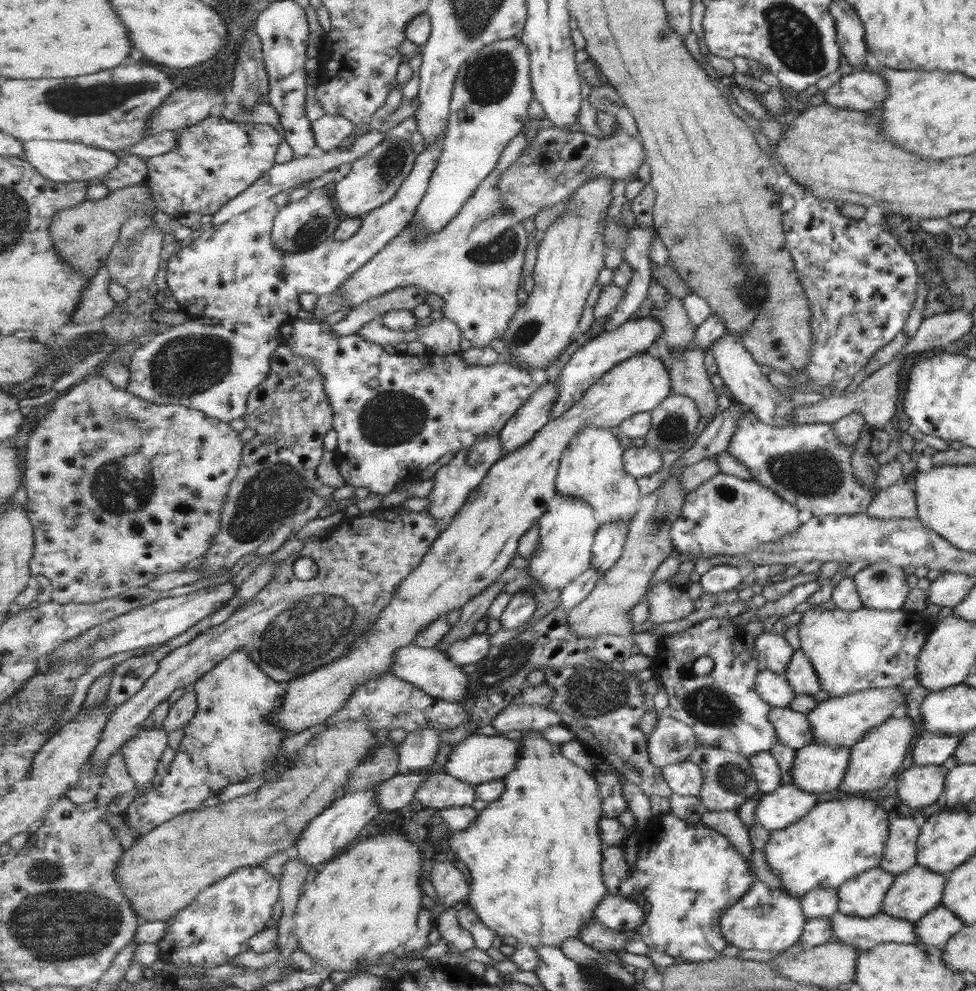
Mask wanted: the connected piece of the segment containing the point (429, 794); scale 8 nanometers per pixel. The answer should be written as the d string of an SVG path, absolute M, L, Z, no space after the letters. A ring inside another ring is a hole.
M449 774L429 776L415 798L423 805L443 809L451 806L470 805L477 800L477 787Z

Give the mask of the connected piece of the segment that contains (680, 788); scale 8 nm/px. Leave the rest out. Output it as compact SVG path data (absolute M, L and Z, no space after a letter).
M691 760L665 766L664 777L673 792L681 796L697 797L703 780L701 768Z

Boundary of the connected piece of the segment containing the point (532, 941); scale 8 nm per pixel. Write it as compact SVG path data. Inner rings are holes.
M537 730L525 731L523 738L519 739L523 743L523 752L521 752L521 760L518 768L511 774L507 775L505 785L507 790L501 795L499 800L495 800L483 809L479 818L462 831L452 832L448 838L445 856L455 856L457 860L463 862L469 870L471 881L469 882L469 895L467 896L467 906L475 910L475 914L479 920L483 922L489 929L494 930L499 935L513 936L520 945L531 945L534 947L547 944L549 946L561 946L563 940L567 938L578 938L581 930L595 922L595 910L597 906L610 894L607 889L607 883L603 879L603 837L601 837L601 827L599 820L603 817L603 797L599 790L598 779L593 774L589 774L587 770L579 768L574 764L574 760L568 760L561 754L560 747L554 743L548 742Z

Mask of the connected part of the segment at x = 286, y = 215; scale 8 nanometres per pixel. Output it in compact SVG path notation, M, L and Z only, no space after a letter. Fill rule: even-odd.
M326 185L313 189L299 201L290 201L275 216L273 241L285 251L309 251L331 239L346 216L339 211L332 194L333 186Z

